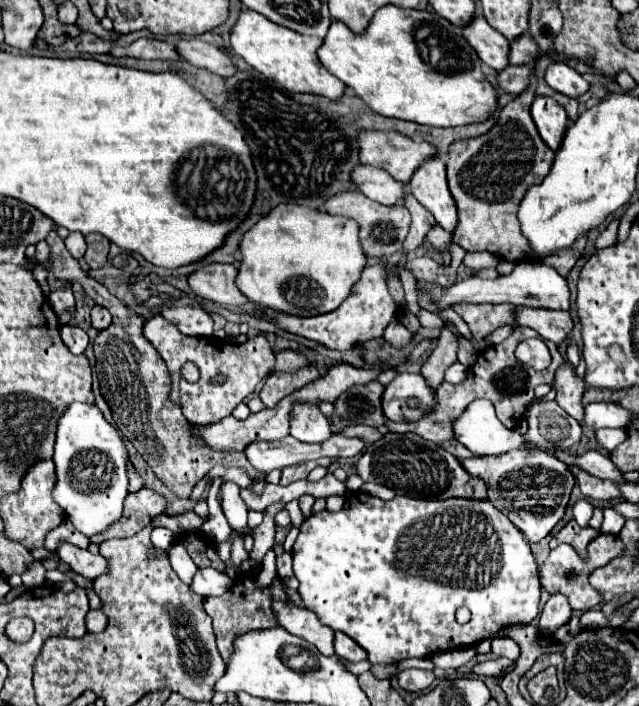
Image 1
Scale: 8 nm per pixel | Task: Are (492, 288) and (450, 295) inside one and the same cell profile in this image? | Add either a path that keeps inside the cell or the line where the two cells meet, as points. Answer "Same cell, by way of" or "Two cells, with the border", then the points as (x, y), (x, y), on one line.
Same cell, by way of (471, 291)

